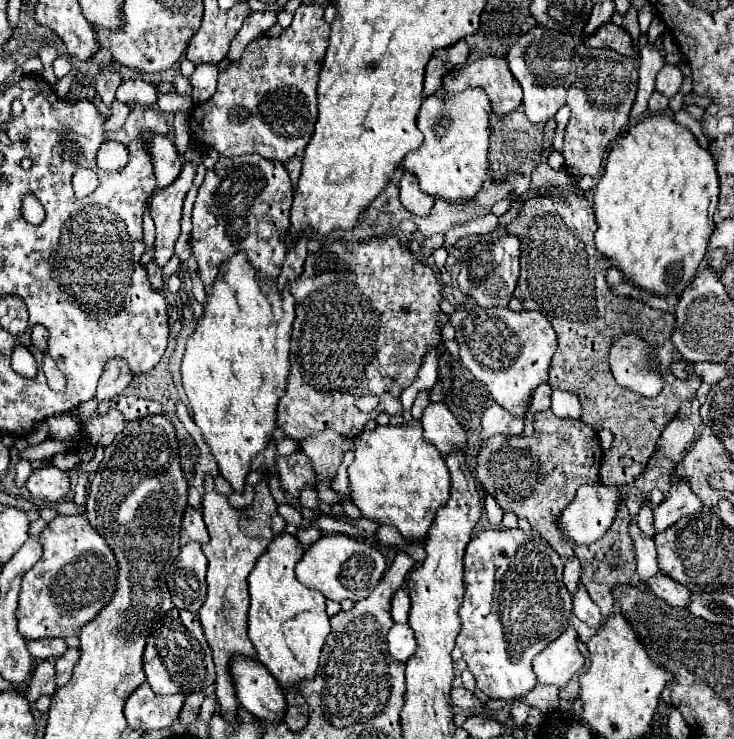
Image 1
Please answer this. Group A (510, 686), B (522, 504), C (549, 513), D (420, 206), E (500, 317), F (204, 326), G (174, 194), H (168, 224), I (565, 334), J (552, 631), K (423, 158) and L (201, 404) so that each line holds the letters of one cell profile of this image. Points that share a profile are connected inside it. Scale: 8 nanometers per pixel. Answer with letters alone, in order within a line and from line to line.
A J
B C
D
E
F L
G H
I
K

